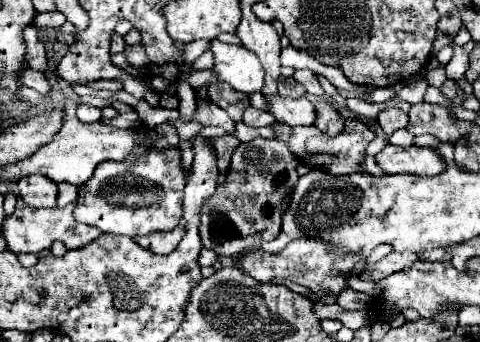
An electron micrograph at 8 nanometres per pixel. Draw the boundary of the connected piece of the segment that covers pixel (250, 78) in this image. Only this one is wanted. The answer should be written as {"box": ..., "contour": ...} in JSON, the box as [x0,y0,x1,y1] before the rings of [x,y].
{"box":[212,39,264,95],"contour":[[[214,39],[212,53],[213,69],[218,81],[227,82],[230,87],[246,95],[260,91],[260,87],[264,85],[264,69],[260,65],[260,59],[252,51],[246,51],[246,47],[242,45],[220,43],[218,39]]]}

